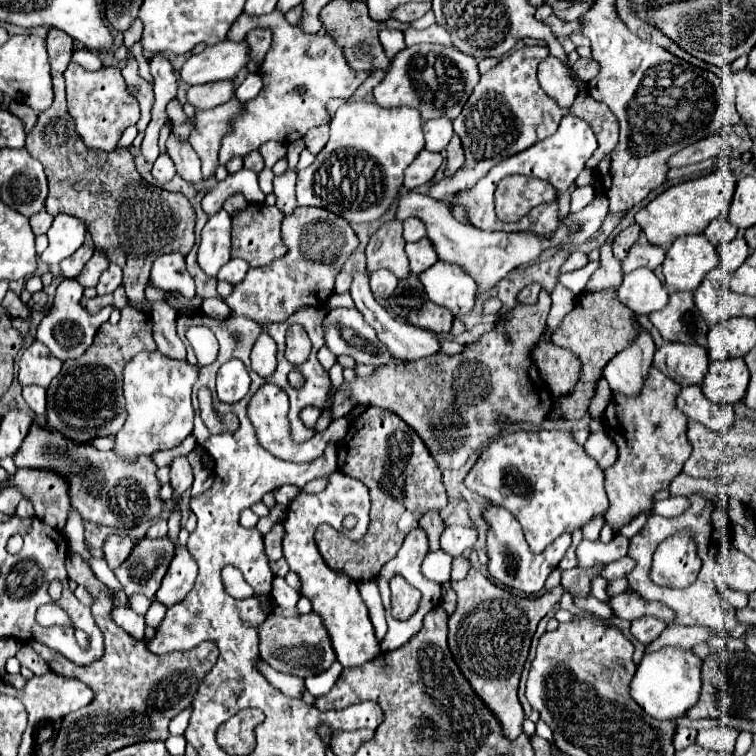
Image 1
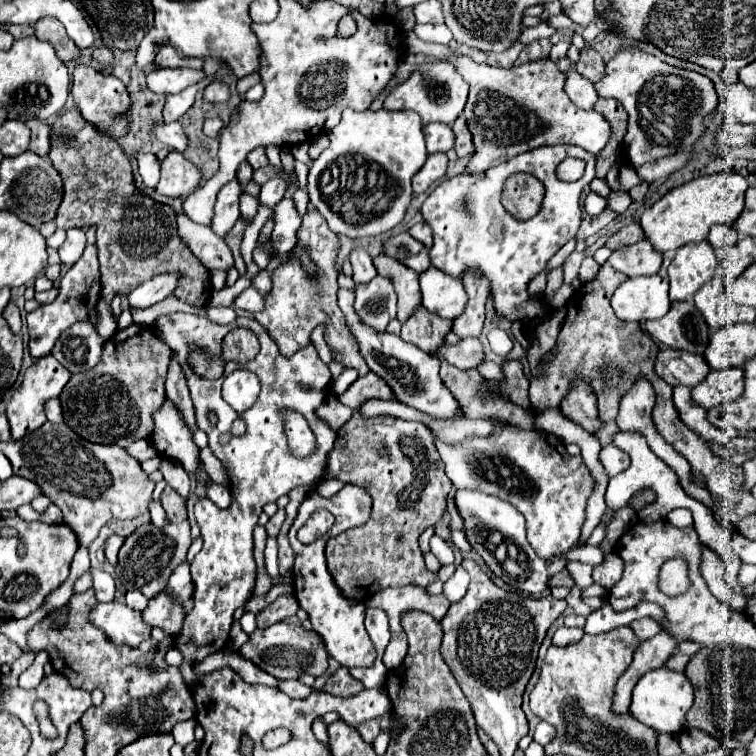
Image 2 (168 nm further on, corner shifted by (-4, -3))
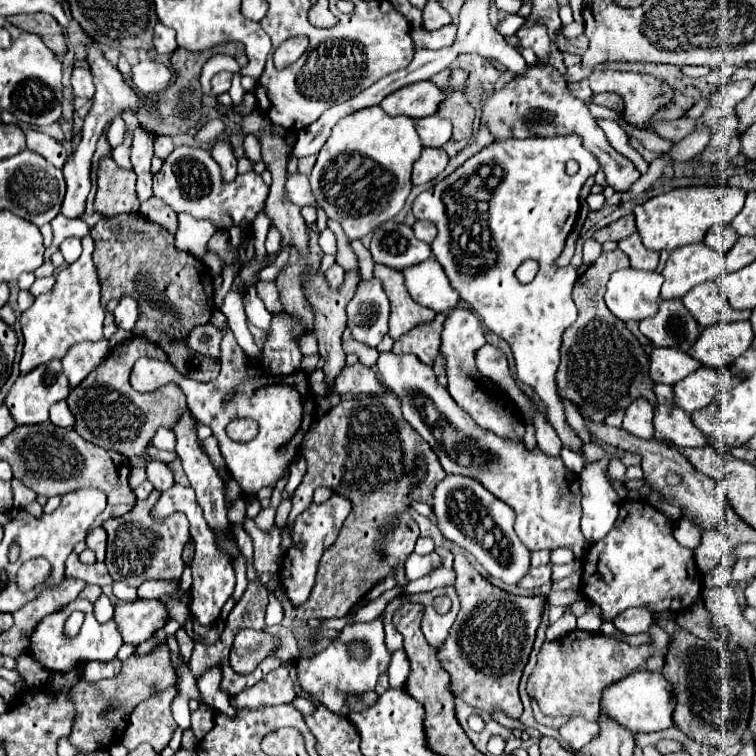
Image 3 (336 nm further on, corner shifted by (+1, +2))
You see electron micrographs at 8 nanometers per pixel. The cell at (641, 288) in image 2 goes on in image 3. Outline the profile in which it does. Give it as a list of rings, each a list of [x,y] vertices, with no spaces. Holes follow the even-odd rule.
[[[628,267],[612,273],[604,299],[620,321],[642,321],[656,313],[660,287],[660,273]]]

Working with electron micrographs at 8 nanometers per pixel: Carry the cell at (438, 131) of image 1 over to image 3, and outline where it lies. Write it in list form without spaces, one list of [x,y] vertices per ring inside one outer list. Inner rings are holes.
[[[430,115],[416,121],[416,131],[424,147],[442,147],[452,137],[452,125],[438,115]]]

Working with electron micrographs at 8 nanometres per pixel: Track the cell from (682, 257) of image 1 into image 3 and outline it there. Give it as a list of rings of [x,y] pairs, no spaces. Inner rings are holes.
[[[704,243],[678,247],[670,253],[662,271],[662,299],[682,299],[692,287],[704,281],[714,281],[726,273],[724,259]]]

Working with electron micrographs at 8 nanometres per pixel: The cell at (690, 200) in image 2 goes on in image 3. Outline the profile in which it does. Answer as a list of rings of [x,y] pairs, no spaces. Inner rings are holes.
[[[700,185],[700,187],[678,187],[668,193],[656,195],[634,209],[636,227],[642,243],[652,251],[672,251],[690,243],[700,243],[712,225],[728,225],[744,207],[746,191],[730,185]]]

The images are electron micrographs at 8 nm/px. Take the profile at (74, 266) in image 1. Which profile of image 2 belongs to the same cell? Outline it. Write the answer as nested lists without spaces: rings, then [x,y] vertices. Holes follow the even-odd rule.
[[[87,246],[79,262],[71,266],[71,270],[61,278],[59,284],[59,296],[51,304],[39,306],[35,312],[27,314],[27,330],[29,330],[29,352],[31,358],[43,358],[49,356],[55,342],[59,340],[61,332],[73,326],[75,322],[89,322],[97,326],[97,302],[99,302],[99,262],[97,262],[97,246]]]

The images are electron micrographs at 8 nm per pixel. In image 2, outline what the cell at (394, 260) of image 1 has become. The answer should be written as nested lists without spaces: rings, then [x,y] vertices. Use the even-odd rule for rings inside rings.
[[[383,254],[373,258],[373,264],[375,264],[379,276],[385,276],[393,282],[397,298],[399,298],[397,320],[403,324],[421,306],[419,276],[413,274],[413,270],[409,270],[407,266],[401,266],[401,262],[393,262],[393,258],[385,258]]]

